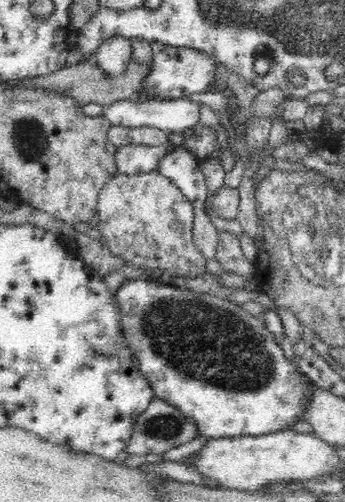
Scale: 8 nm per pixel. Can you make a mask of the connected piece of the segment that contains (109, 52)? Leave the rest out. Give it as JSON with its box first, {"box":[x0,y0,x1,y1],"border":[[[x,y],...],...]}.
{"box":[96,34,132,74],"border":[[[125,34],[104,37],[98,43],[96,62],[111,74],[121,74],[128,61],[132,59],[130,39]]]}

